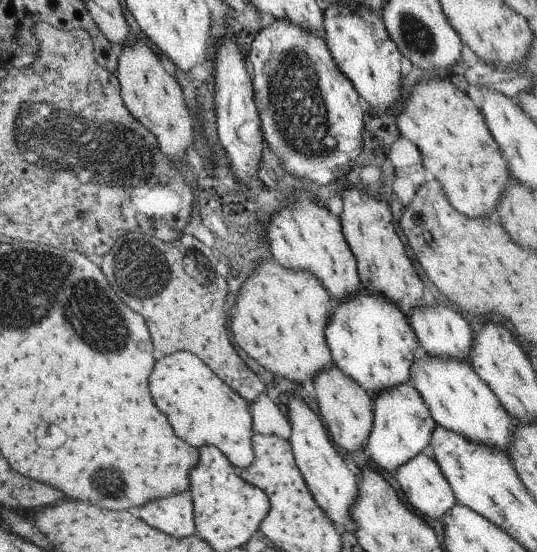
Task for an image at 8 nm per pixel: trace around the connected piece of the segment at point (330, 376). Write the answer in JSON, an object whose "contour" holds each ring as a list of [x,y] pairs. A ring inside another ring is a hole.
{"contour":[[[335,363],[319,370],[312,377],[312,385],[319,417],[323,425],[325,424],[328,436],[337,447],[347,451],[347,455],[353,456],[360,446],[363,448],[363,443],[370,432],[373,399],[356,381],[341,372]]]}

